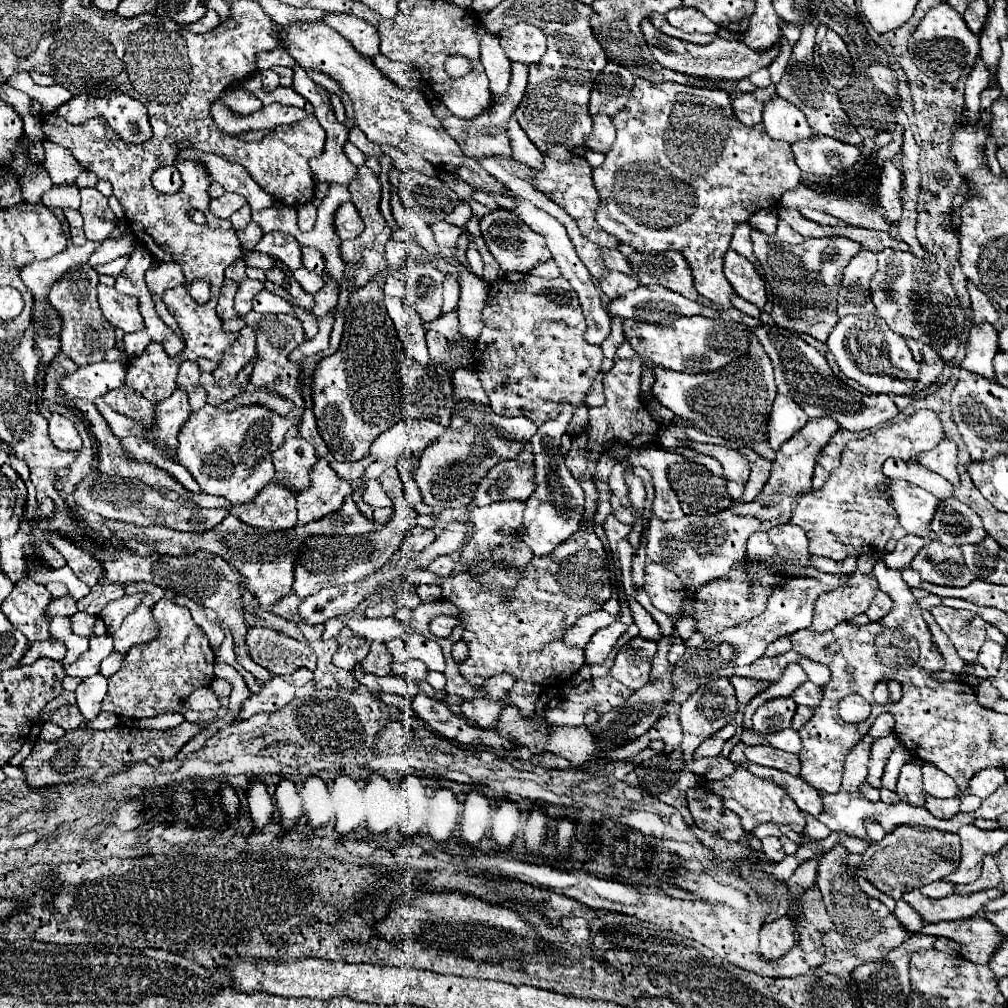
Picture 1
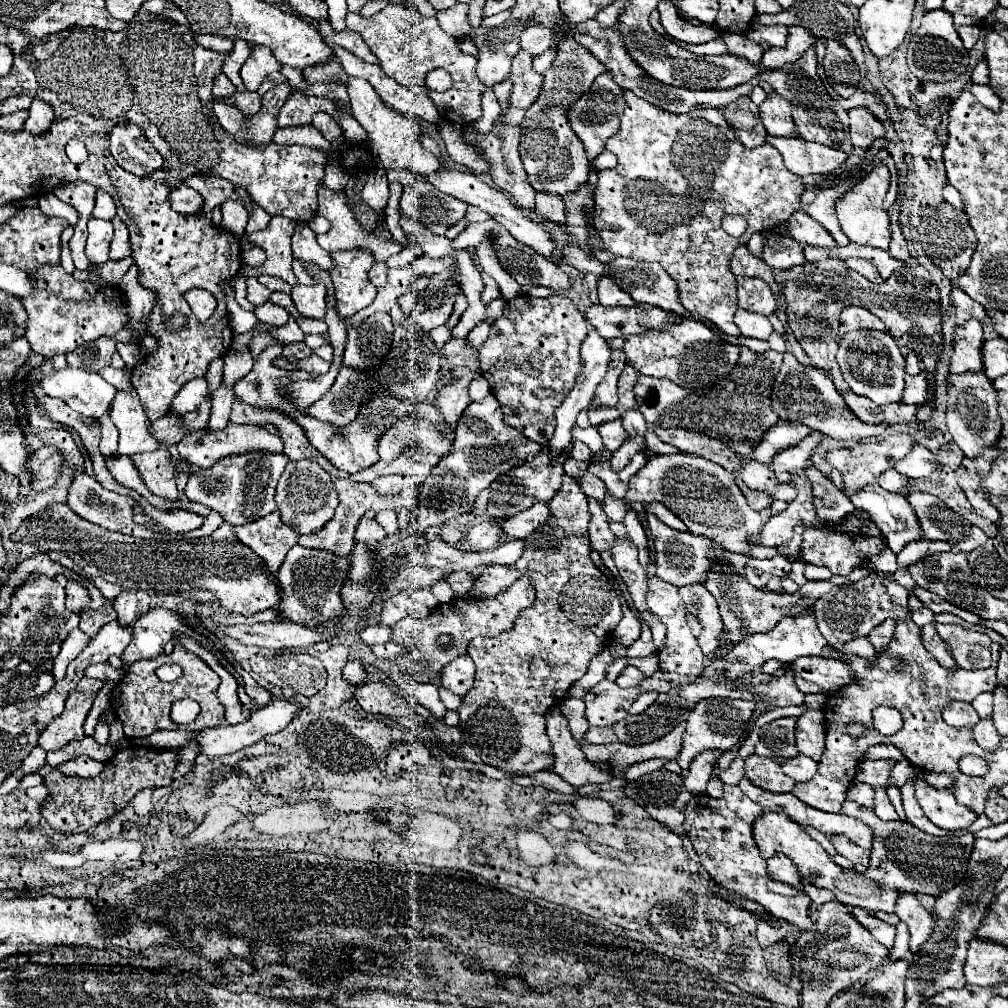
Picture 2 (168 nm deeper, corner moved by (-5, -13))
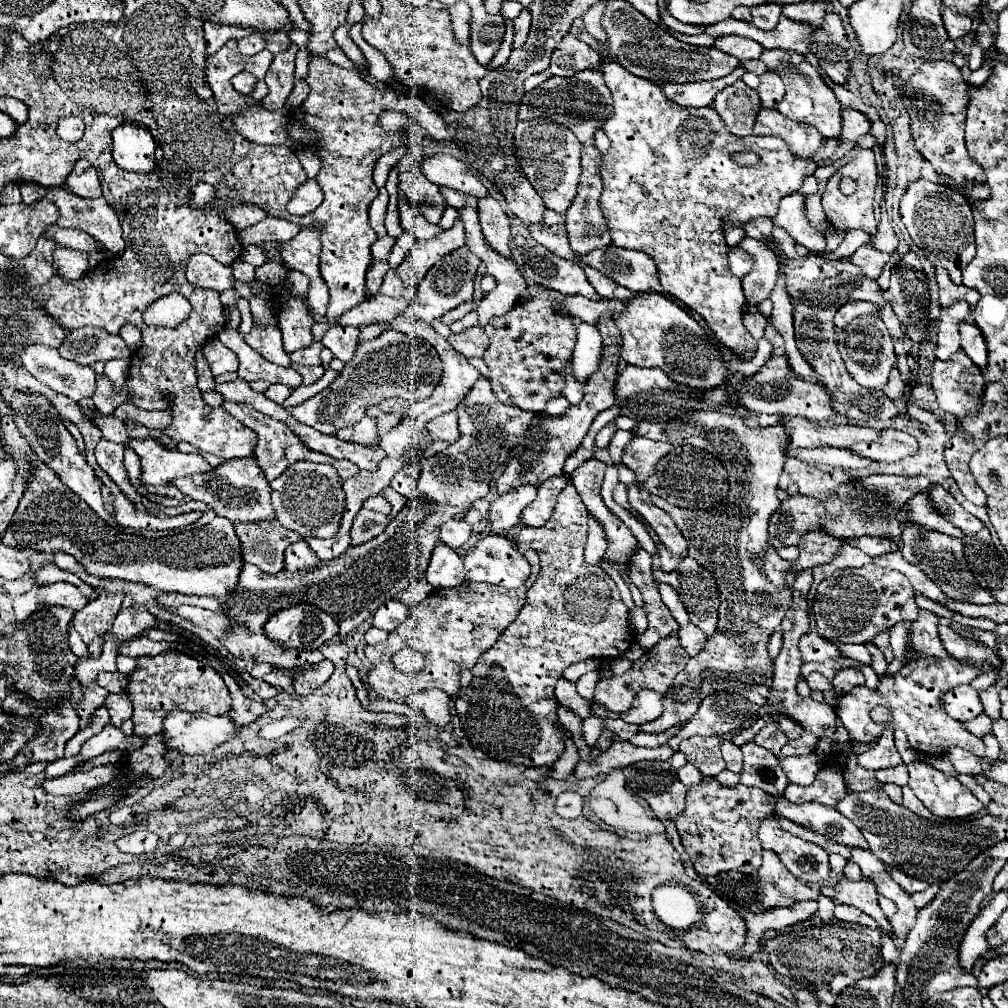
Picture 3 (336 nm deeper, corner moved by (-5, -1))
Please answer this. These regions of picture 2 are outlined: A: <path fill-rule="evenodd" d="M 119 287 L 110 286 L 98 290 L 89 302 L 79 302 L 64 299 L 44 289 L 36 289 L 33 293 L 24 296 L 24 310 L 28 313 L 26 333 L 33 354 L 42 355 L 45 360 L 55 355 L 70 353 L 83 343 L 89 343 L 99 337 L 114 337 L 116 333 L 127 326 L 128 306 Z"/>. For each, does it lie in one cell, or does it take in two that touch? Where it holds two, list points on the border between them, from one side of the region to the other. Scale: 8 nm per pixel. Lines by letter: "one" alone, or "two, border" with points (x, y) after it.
A: one

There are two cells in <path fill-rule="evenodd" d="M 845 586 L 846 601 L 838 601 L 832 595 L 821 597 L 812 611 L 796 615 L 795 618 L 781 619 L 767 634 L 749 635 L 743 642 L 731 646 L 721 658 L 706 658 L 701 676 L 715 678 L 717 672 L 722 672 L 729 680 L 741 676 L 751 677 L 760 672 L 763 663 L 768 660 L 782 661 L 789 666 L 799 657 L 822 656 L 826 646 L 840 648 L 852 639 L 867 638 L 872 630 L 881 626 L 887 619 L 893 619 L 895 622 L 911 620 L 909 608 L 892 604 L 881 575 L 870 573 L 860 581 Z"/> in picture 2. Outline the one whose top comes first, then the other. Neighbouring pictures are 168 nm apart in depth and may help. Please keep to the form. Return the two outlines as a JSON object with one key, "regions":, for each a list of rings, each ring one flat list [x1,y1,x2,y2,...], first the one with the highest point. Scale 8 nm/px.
{"regions":[[[870,573,860,581,845,586,846,601,838,601,832,595,826,595,816,601,815,608,812,610,813,615,816,616,817,627,828,642,828,646,840,648,852,639,867,638,872,630,881,626,887,619,893,619,895,622,911,620,909,608,892,604,891,596,881,575]],[[812,611,795,618,781,619,776,627,767,634,749,635,743,642,731,646,729,651,721,658,706,658,704,670,701,676,716,677,717,672,722,672,727,679,734,680,741,676,751,677,760,672,763,663,768,660,778,660,791,665,796,659,804,656,822,656,822,651,828,646,828,642,817,627,816,616]]]}

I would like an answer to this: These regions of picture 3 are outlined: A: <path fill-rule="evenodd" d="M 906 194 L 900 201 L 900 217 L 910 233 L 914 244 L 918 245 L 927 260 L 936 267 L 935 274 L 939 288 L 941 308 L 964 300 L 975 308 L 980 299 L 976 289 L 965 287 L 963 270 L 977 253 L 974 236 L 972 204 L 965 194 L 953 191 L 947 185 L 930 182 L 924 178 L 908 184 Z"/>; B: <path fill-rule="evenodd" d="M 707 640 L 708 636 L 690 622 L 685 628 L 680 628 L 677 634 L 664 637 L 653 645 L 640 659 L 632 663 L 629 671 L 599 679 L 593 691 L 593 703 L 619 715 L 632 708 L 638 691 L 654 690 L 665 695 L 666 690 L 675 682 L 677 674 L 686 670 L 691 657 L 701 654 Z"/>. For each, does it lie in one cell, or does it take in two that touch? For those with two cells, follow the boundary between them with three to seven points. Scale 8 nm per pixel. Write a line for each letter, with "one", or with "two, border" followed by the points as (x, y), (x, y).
A: two, border (936, 268), (945, 268), (948, 276), (954, 282), (962, 284)
B: two, border (678, 633), (680, 644), (691, 656)

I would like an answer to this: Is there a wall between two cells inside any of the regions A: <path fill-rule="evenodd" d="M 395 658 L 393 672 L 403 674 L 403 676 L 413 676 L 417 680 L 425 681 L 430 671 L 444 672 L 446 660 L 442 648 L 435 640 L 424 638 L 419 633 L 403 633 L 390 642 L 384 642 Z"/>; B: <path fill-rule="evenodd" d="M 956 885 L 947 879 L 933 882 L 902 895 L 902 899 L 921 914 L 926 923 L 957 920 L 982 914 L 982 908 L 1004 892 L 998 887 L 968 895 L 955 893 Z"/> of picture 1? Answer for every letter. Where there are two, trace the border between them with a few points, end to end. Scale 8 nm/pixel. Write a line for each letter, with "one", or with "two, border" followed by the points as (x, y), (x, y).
A: two, border (395, 662), (418, 658), (429, 671)
B: two, border (920, 890), (924, 895), (933, 898), (945, 897), (950, 893), (954, 893)

